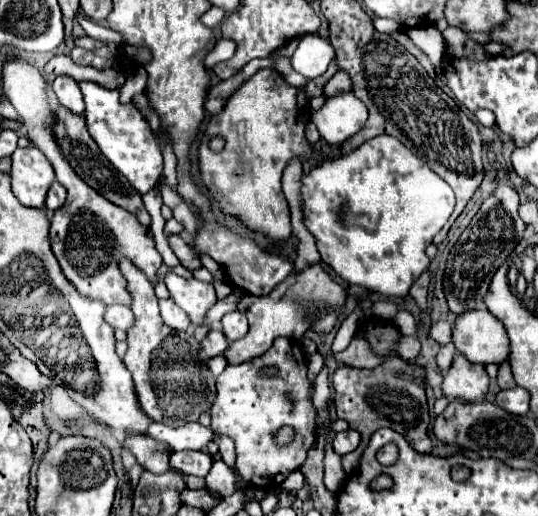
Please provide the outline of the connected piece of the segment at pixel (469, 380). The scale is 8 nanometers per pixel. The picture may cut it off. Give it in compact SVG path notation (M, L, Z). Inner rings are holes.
M457 355L453 359L451 369L445 373L443 379L443 395L449 399L461 399L461 401L479 401L485 397L489 389L489 377L483 369L483 365L469 363L463 355Z

